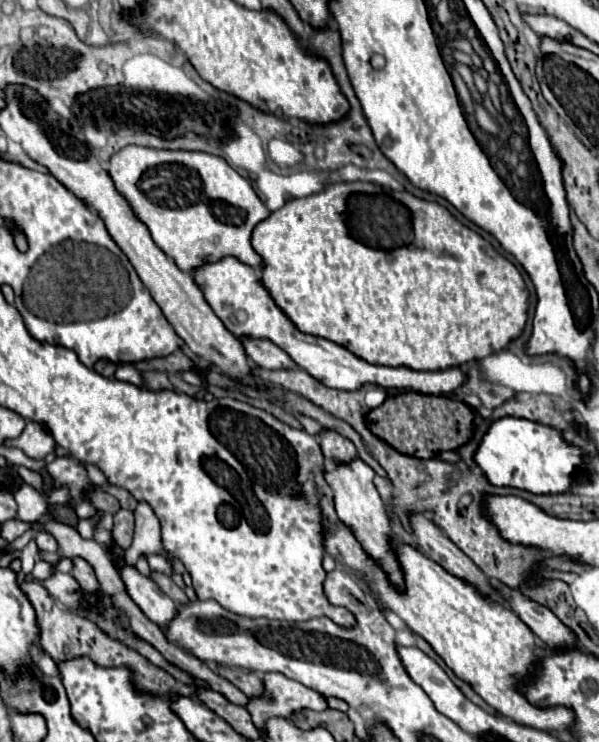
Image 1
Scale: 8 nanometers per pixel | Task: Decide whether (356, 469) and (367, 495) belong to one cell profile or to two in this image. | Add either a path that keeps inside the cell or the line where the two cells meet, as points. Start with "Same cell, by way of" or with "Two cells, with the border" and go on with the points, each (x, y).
Same cell, by way of (363, 480)

